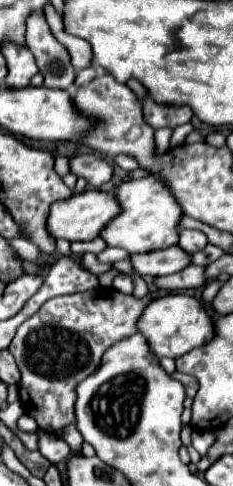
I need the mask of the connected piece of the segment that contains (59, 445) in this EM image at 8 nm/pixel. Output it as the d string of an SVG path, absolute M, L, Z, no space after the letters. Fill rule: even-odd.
M41 429L38 432L38 450L45 458L49 459L50 463L57 464L72 455L70 447L63 439Z

